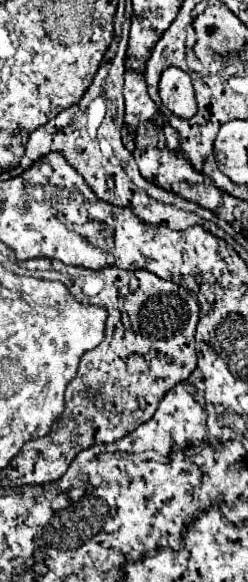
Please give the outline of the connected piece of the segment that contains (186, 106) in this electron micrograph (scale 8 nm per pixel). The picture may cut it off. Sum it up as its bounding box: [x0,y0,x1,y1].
[160,67,198,119]

